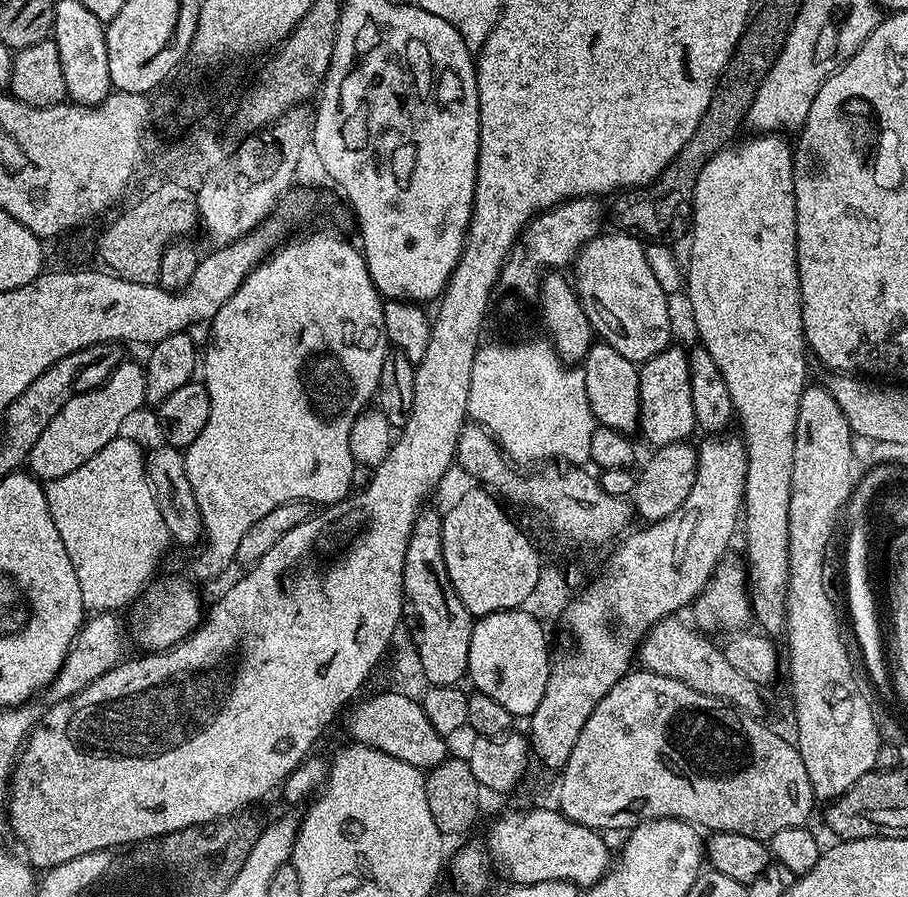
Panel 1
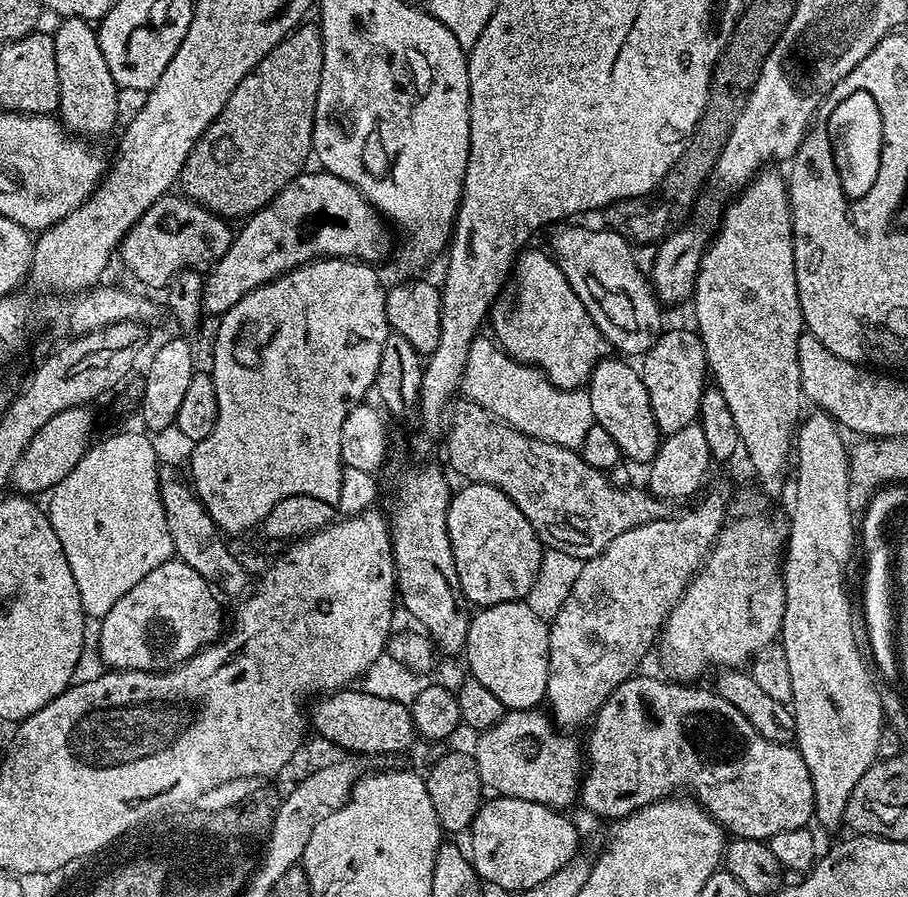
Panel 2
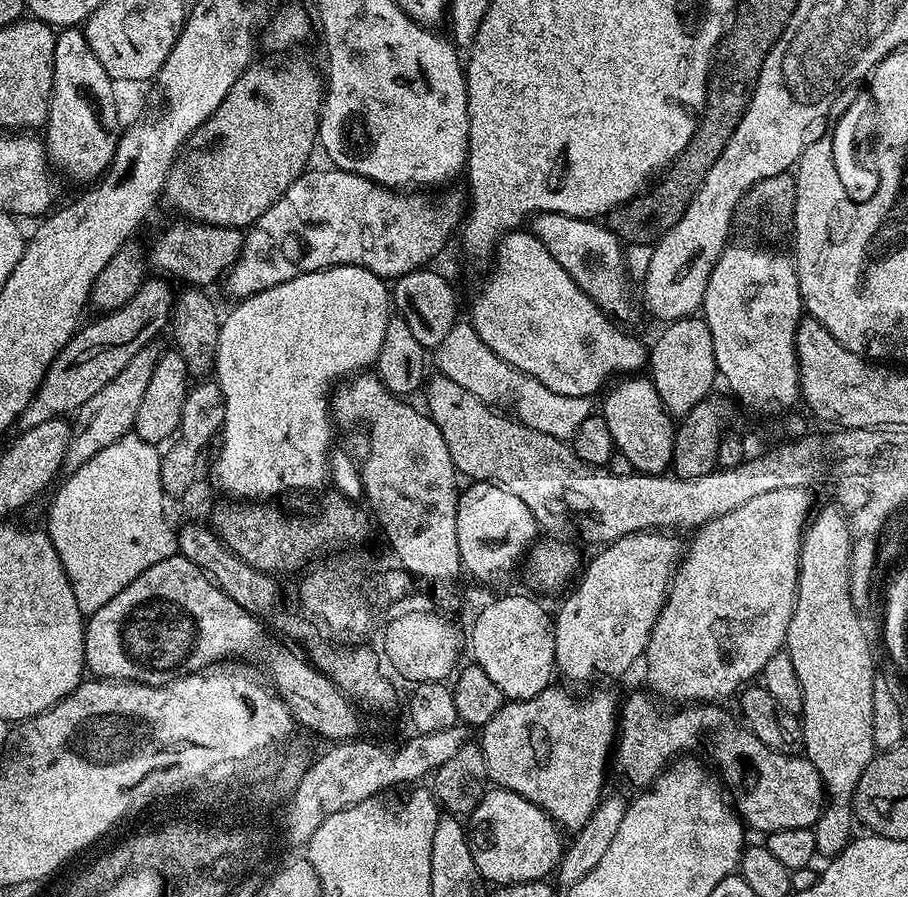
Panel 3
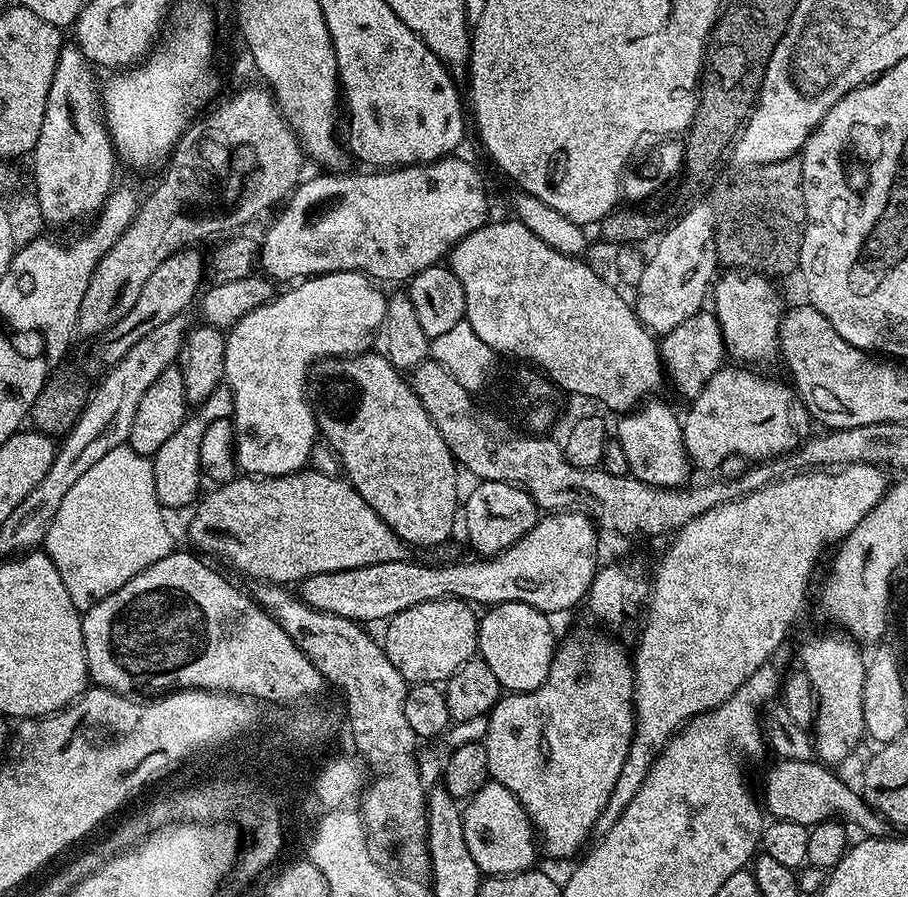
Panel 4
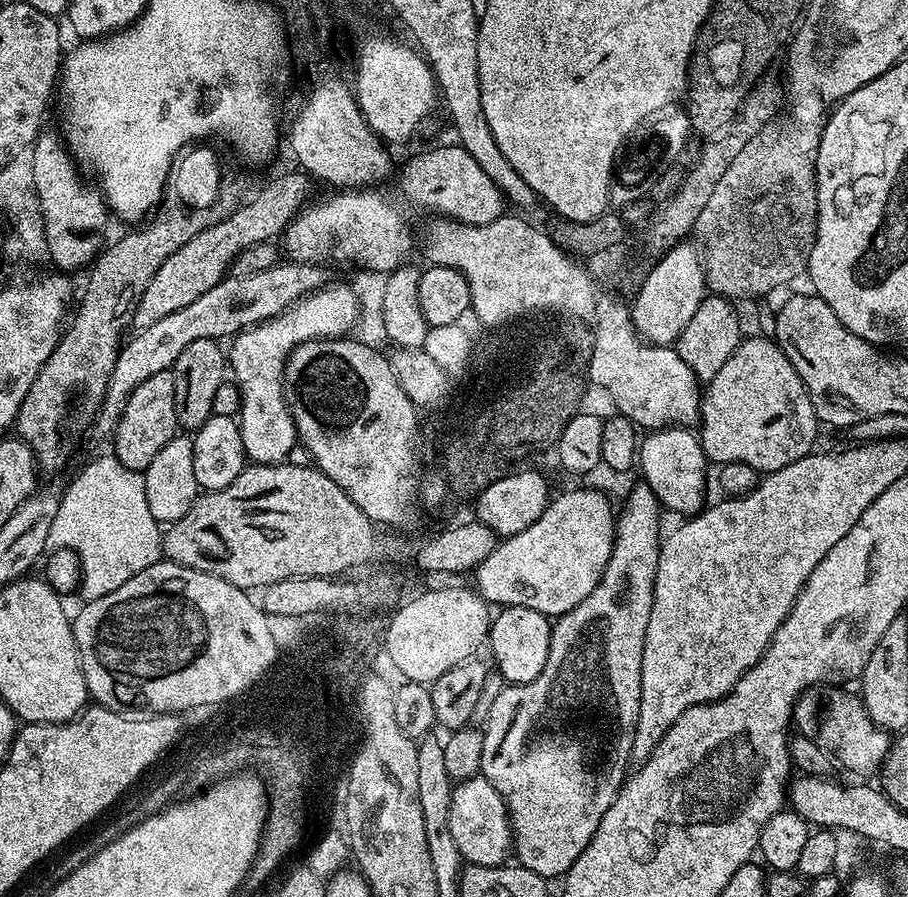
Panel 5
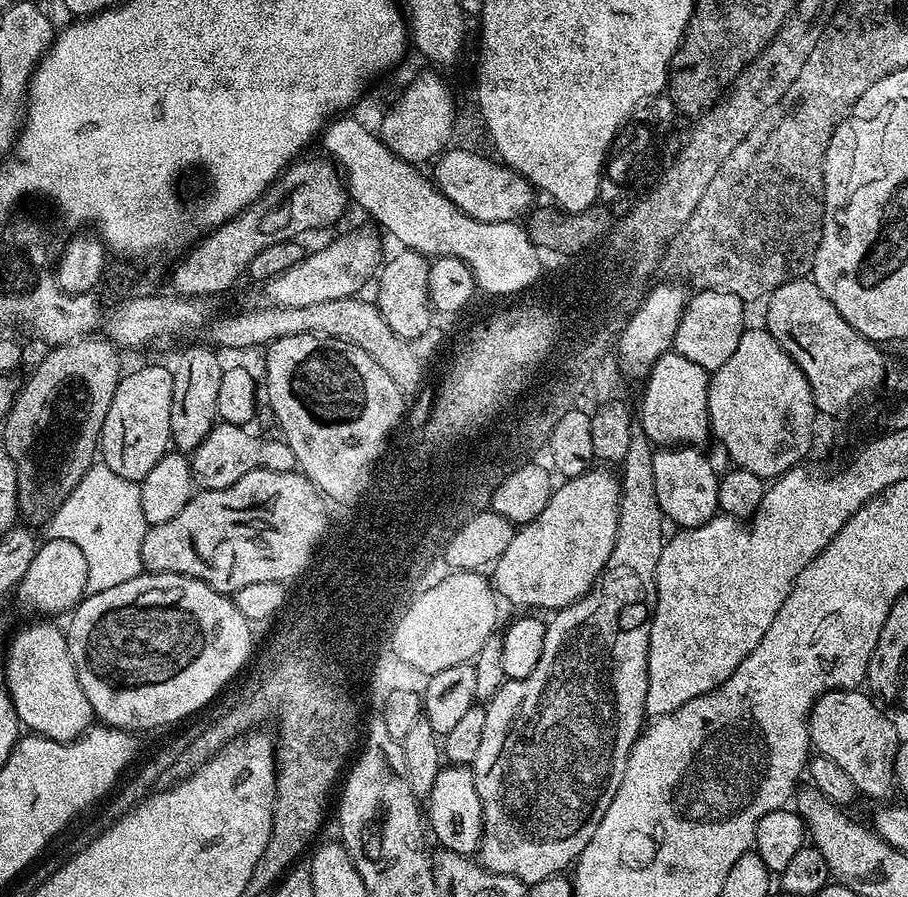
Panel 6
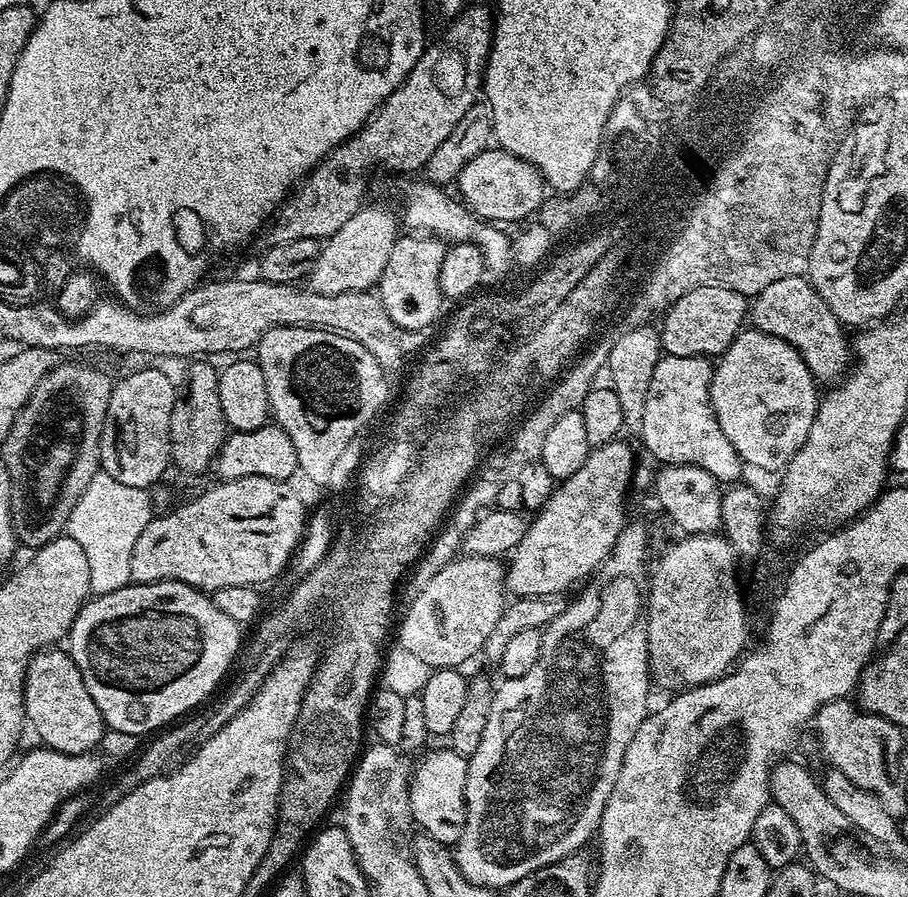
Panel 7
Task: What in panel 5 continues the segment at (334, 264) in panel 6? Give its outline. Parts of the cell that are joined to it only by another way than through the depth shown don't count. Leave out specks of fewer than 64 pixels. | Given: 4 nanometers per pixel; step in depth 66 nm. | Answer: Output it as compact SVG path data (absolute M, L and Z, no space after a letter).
M281 262L270 270L258 270L249 276L229 274L218 282L218 286L206 290L202 298L190 302L190 306L182 306L182 310L174 310L174 314L166 314L166 318L158 318L158 322L139 329L135 333L137 336L121 347L100 413L96 416L95 431L115 433L132 391L142 386L150 374L169 371L178 354L182 354L190 342L198 342L198 338L223 341L224 336L235 337L253 324L261 324L271 316L282 314L305 296L325 287L329 283L328 271L319 264Z

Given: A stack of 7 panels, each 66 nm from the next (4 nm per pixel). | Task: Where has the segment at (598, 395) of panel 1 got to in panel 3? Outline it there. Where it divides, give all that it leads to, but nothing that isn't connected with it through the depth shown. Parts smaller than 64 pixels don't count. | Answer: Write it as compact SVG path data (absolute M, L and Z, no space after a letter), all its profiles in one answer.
M630 376L622 378L618 384L613 383L604 400L601 410L604 421L610 429L618 452L625 454L630 459L633 471L641 475L663 475L670 467L673 456L673 442L675 440L675 423L673 417L665 410L664 403L658 397L657 388L653 386L651 379L643 376Z

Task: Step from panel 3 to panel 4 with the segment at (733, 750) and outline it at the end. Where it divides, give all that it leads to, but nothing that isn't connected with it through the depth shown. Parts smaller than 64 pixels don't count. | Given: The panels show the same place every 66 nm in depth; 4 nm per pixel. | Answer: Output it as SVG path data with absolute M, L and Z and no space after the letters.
M777 759L775 761L776 765L773 766L772 769L769 770L768 773L764 776L764 796L762 795L762 804L766 809L767 815L769 817L778 819L778 820L789 820L790 822L798 822L799 824L813 825L813 824L821 824L823 820L839 820L843 822L845 825L853 826L852 824L857 824L858 827L864 831L864 834L867 834L872 838L880 838L885 835L884 828L886 829L886 821L883 816L879 816L875 810L868 805L868 801L864 799L863 795L859 791L856 792L851 788L848 784L843 784L842 781L839 780L838 777L835 776L833 769L831 767L825 766L823 763L817 762L815 759L807 760L806 762L794 762L793 760L781 760Z

